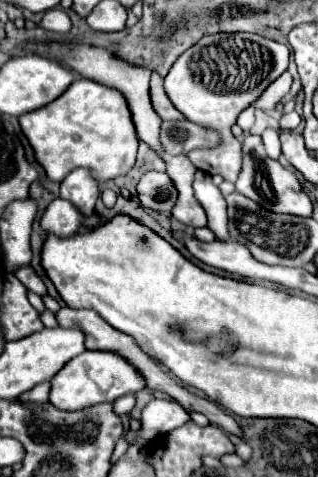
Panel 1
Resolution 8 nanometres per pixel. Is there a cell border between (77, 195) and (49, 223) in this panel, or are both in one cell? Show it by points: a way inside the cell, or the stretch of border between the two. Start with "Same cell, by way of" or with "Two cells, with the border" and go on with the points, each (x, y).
Two cells, with the border (60, 197), (76, 206), (77, 210), (84, 217), (92, 218), (94, 213), (96, 213)

